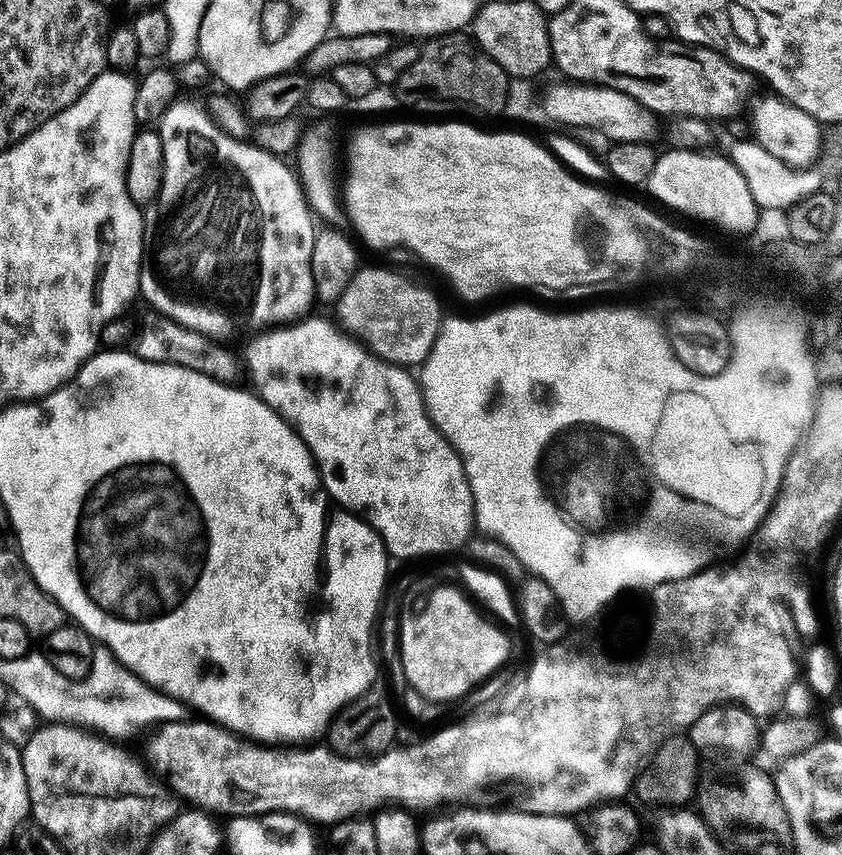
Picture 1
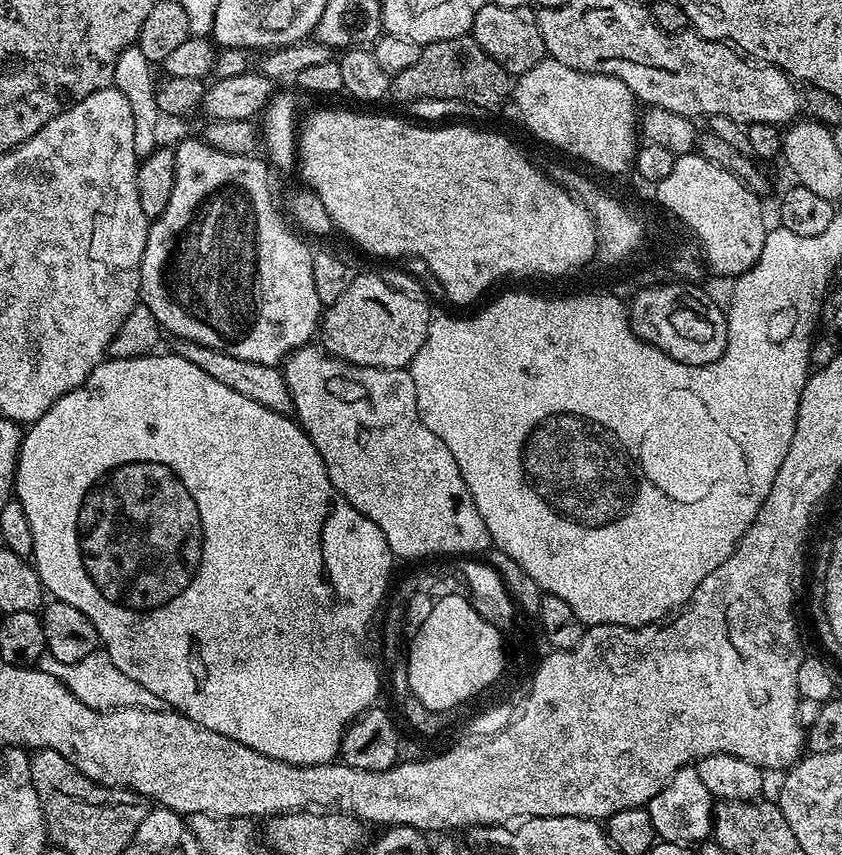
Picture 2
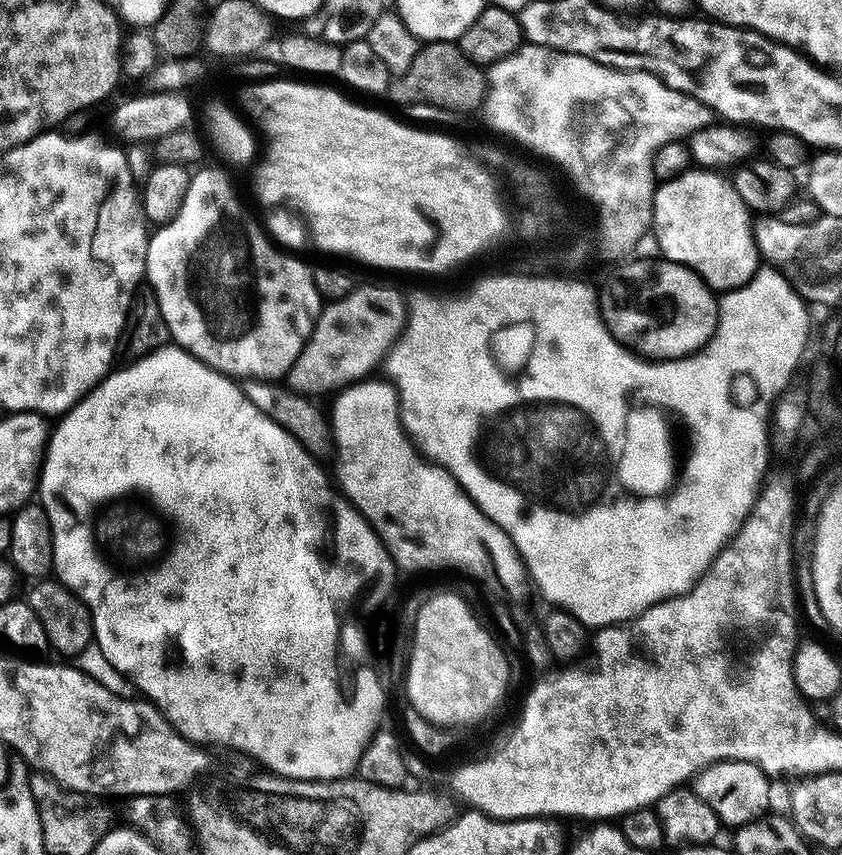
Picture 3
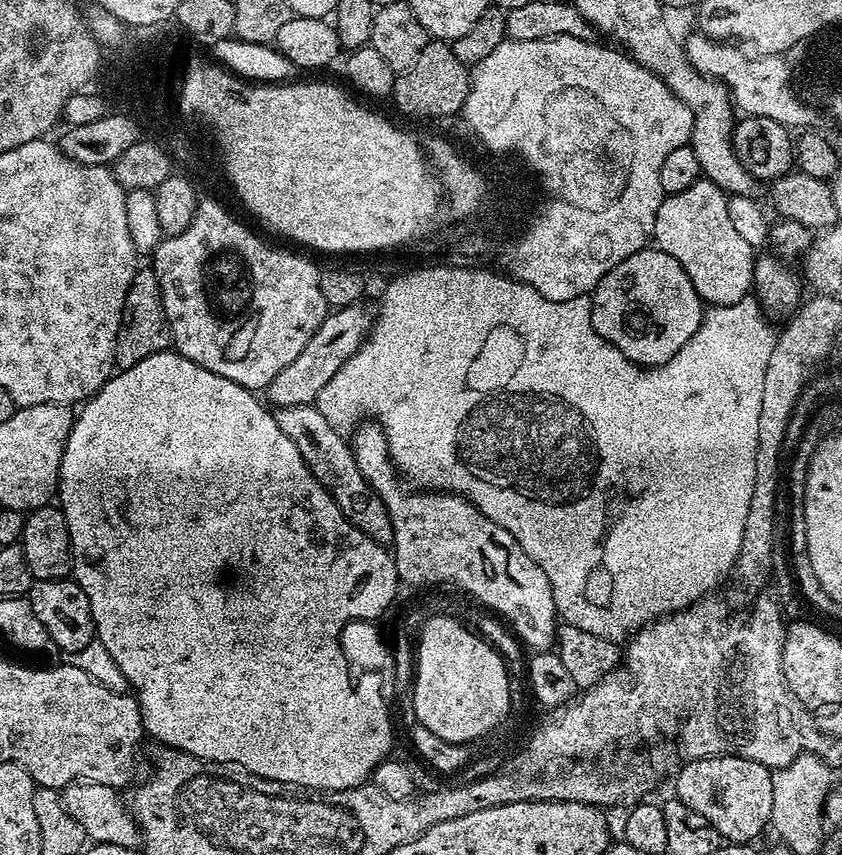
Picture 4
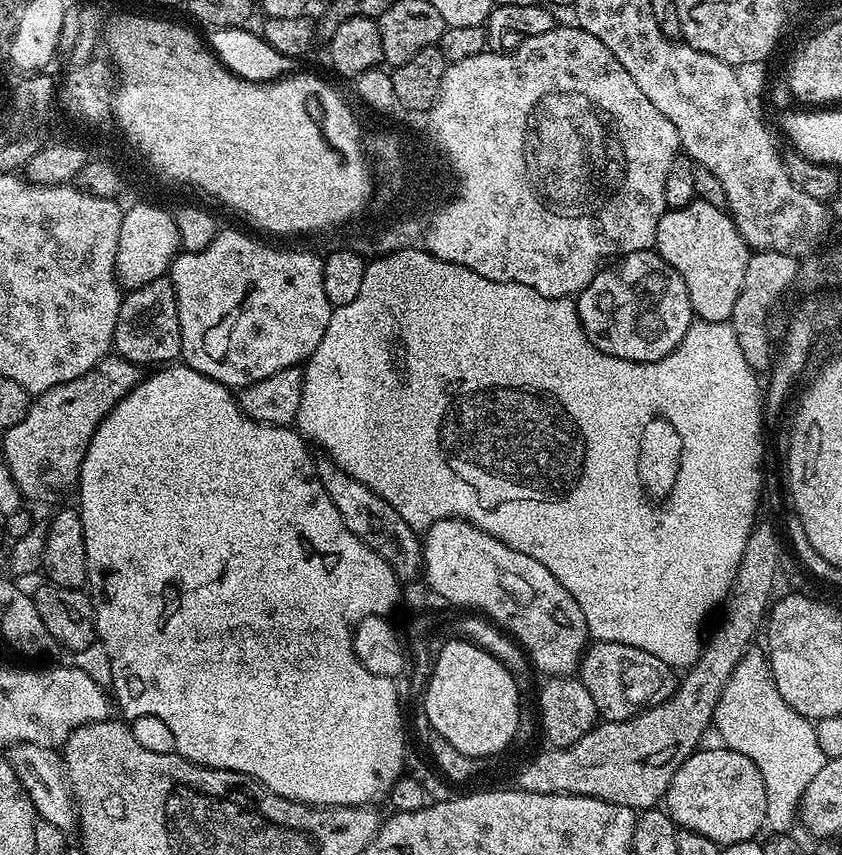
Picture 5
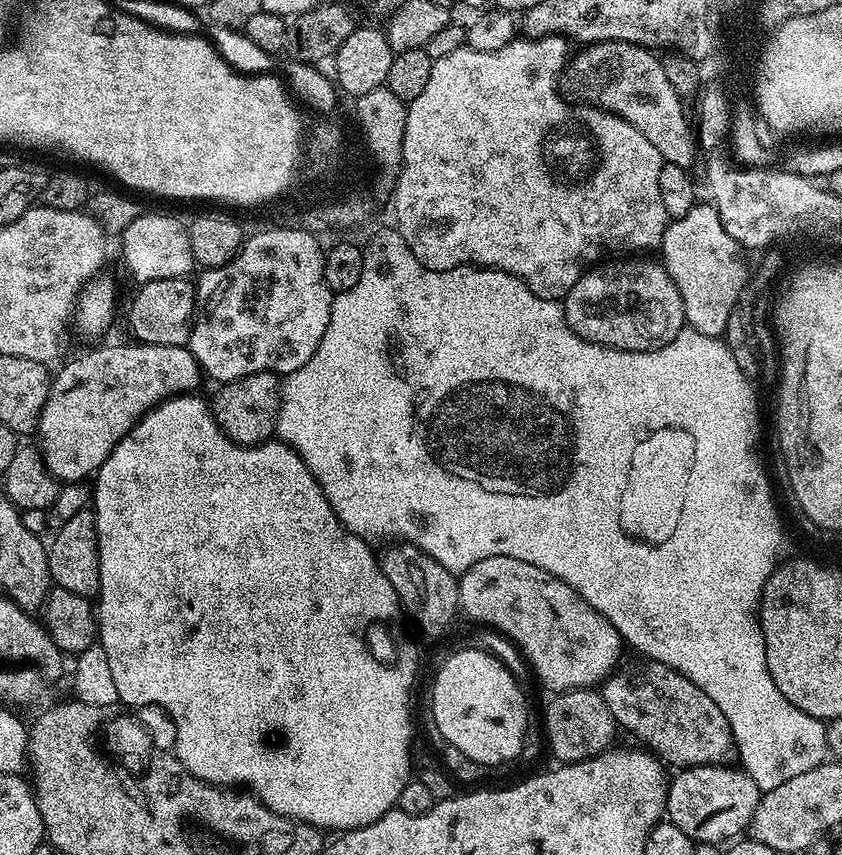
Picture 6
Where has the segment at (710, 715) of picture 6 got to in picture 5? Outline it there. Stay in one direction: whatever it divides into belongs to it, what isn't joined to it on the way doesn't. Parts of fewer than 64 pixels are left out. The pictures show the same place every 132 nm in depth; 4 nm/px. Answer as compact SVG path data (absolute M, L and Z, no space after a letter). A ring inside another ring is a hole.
M597 640L589 643L580 660L578 679L590 692L597 713L605 721L629 720L647 708L672 699L678 687L678 676L662 658L654 658L646 650L626 646L622 642Z

